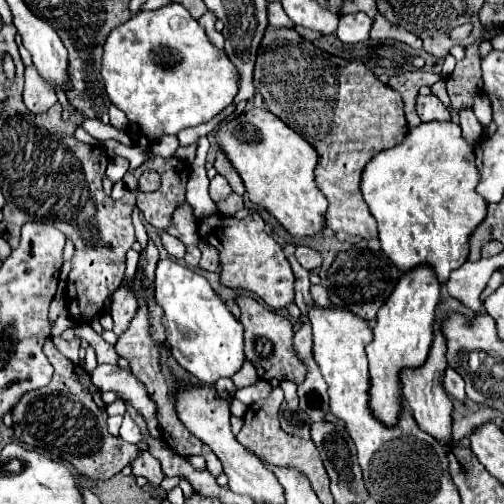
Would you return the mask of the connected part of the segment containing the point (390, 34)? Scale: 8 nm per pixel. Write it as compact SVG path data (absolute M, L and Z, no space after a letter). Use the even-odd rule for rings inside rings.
M377 14L375 20L373 20L373 26L371 26L371 38L373 40L383 40L383 38L393 38L393 40L399 40L399 42L405 42L409 44L411 48L421 48L423 42L419 36L411 34L411 32L405 32L397 26L393 26L385 16Z

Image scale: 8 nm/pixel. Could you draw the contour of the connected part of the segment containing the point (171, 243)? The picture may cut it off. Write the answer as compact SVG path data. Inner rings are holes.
M163 234L163 236L161 236L161 242L163 242L163 248L165 248L171 256L175 256L175 258L179 259L182 259L185 256L186 246L181 240L177 240L175 236Z

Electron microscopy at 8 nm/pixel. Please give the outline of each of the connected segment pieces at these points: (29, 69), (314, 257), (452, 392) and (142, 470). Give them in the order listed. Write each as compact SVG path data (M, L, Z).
M33 64L25 66L22 96L25 106L33 114L47 112L57 102L57 94L53 86L49 86L47 82L41 82L41 76L37 74L37 68Z
M297 246L295 256L301 262L301 266L307 270L315 270L321 266L321 254L309 246Z
M447 368L447 370L445 370L443 388L445 388L445 392L447 392L449 396L453 396L453 398L457 398L457 400L461 400L461 402L467 398L467 394L465 394L465 382L463 382L463 378L461 378L453 368Z
M145 450L145 452L141 452L141 456L133 462L133 474L135 476L143 476L143 478L147 478L147 482L153 486L153 488L159 488L159 484L161 484L161 480L165 478L165 474L161 472L161 466L159 466L159 462Z

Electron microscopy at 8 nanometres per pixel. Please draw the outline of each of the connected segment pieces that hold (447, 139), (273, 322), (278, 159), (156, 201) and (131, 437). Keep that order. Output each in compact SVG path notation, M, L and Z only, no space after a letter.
M427 122L411 128L401 144L375 154L363 170L363 198L379 224L379 240L383 252L395 262L401 272L411 272L417 266L429 266L445 284L449 274L463 266L469 256L469 238L487 214L487 202L477 194L477 166L473 146L461 136L461 126L455 122Z
M249 296L237 298L237 304L241 308L239 320L245 326L245 356L257 368L259 378L291 380L295 384L301 384L301 378L305 378L305 364L297 358L297 352L293 350L293 324L285 316L261 306Z
M251 108L239 116L233 116L229 122L223 122L217 130L217 140L221 150L229 156L231 164L237 168L239 176L245 182L249 200L265 210L269 210L293 236L317 236L325 228L325 210L327 198L315 184L313 170L317 166L317 150L305 142L293 128L281 122L275 114L263 108Z
M151 156L145 164L141 164L139 168L125 174L123 180L131 190L137 186L137 180L143 174L143 170L157 170L161 174L161 188L157 192L139 194L137 208L143 212L145 220L151 226L165 230L171 224L171 216L173 216L175 208L181 202L185 202L185 186L187 186L189 166L177 158Z
M125 414L125 420L123 420L123 426L121 426L121 438L131 442L131 444L139 444L143 440L143 432L141 428L133 422L133 418L129 414Z

